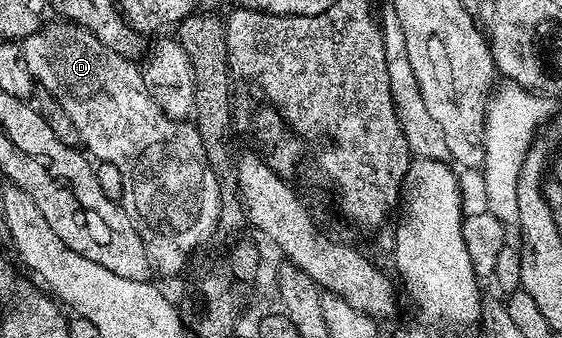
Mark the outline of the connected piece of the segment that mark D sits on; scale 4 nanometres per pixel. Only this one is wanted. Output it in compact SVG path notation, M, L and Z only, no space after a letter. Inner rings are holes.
M62 24L58 34L39 32L21 39L28 72L45 93L51 94L72 116L81 145L99 163L115 165L122 174L123 190L120 199L122 211L143 231L144 248L153 269L166 278L174 278L182 269L191 265L190 257L209 240L214 229L219 229L220 193L216 175L209 167L204 154L203 141L194 124L186 120L168 118L148 92L141 69L130 63L125 54L116 54L85 26Z

